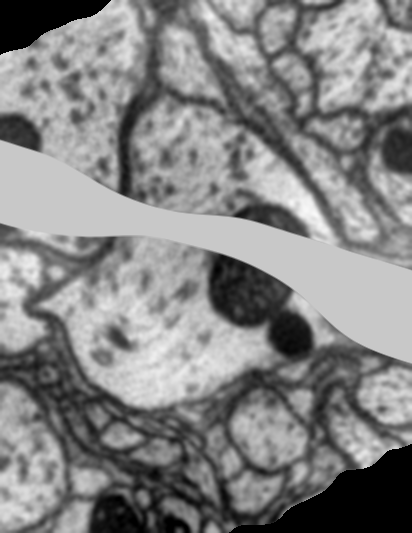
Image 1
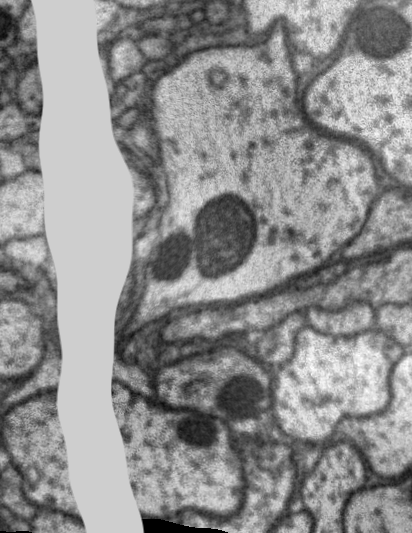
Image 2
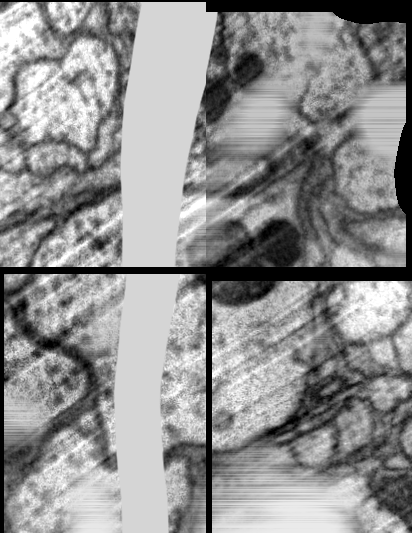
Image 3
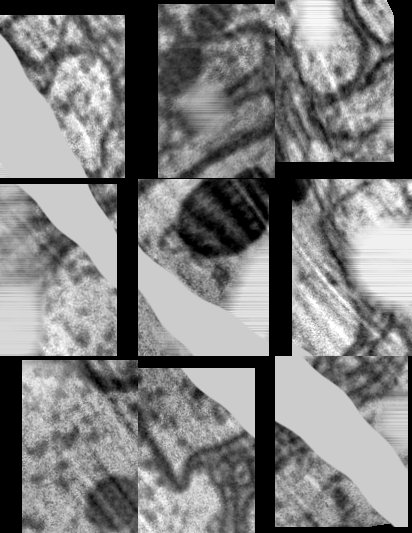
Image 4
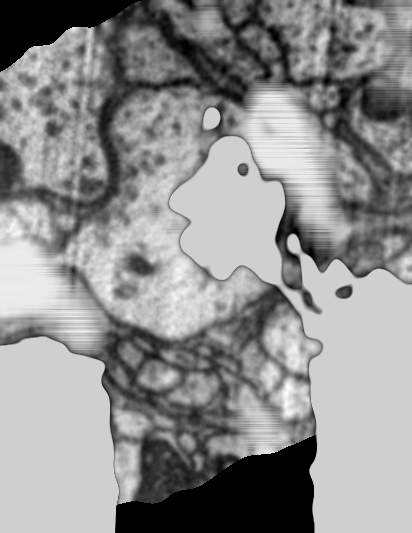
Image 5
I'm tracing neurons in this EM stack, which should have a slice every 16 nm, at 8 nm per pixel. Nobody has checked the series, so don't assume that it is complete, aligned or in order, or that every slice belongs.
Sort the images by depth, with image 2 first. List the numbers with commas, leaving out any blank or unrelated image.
2, 3, 4, 1, 5

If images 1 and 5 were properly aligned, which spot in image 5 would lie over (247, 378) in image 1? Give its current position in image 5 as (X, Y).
(271, 294)

